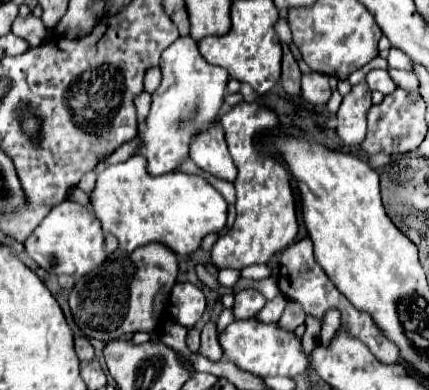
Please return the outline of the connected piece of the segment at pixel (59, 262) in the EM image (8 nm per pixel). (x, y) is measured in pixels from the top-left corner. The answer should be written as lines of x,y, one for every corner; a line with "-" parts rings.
64,199
60,205
52,207
52,211
44,217
44,221
34,229
34,233
26,239
26,253
50,275
74,275
84,277
108,253
104,251
104,233
98,217
84,205
78,205
70,199

